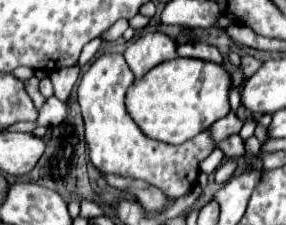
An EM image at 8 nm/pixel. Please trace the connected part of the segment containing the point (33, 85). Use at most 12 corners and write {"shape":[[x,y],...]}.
{"shape":[[28,78],[24,88],[34,104],[40,108],[44,104],[38,92],[38,78]]}

